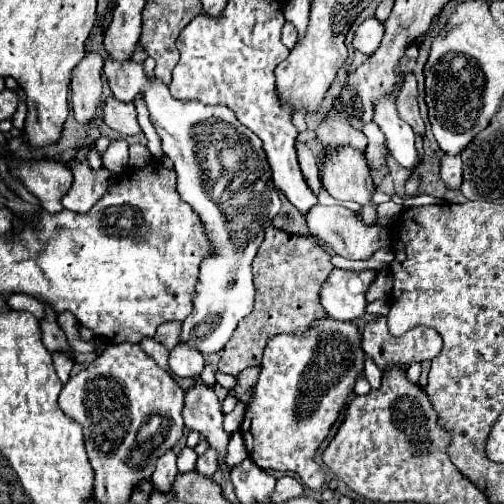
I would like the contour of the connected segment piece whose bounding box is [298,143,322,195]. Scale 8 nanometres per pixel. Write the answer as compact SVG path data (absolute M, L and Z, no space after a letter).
M298 143L298 161L300 161L302 173L304 173L304 177L306 177L306 183L308 183L310 189L318 195L318 191L322 189L322 185L320 185L320 169L318 169L318 165L316 165L314 153L312 153L312 149L308 147L308 143Z

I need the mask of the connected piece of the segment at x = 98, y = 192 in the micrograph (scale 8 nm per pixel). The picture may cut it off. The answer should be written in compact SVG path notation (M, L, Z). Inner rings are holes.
M84 147L76 151L76 161L66 167L72 171L74 179L68 193L62 197L62 205L78 213L86 213L86 209L92 207L94 201L98 201L106 193L108 185L112 185L114 175L108 169L102 171L88 169Z

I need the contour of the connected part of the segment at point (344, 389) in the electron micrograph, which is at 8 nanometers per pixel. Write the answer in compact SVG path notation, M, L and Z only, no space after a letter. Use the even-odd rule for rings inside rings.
M314 319L302 335L272 337L264 349L258 383L240 425L242 437L250 435L246 447L252 461L262 469L292 471L302 481L308 481L308 489L320 491L326 473L314 461L314 455L346 405L364 369L364 359L362 337L352 321ZM244 425L250 425L248 435L244 433Z

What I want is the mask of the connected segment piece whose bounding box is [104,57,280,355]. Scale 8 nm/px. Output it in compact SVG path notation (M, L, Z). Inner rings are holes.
M108 57L104 73L112 95L118 101L144 99L150 111L150 121L162 139L162 149L166 157L174 161L178 193L204 225L204 233L210 241L210 255L200 263L192 301L194 309L182 323L180 343L194 345L204 355L218 353L234 333L236 325L254 307L252 261L264 241L264 229L280 211L280 197L272 185L272 171L268 169L260 139L244 127L228 107L174 99L160 79L154 75L146 77L144 61L138 63L132 61L132 57L116 61ZM214 157L220 161L242 161L242 171L228 171L222 167L224 173L214 181Z

